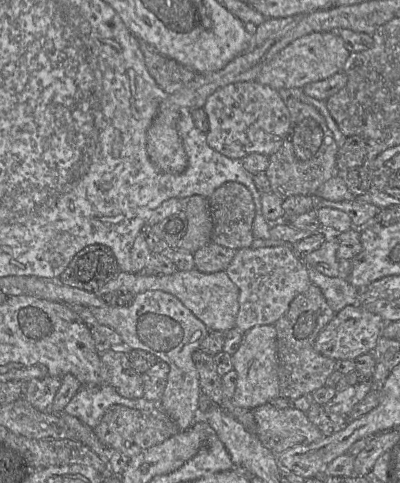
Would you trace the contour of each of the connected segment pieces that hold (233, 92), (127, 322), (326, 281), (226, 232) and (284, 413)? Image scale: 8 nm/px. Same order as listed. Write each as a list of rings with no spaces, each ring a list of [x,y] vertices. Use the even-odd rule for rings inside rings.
[[[256,80],[219,88],[207,98],[203,109],[210,126],[207,144],[231,159],[242,159],[251,153],[267,156],[275,153],[290,126],[290,112],[279,92]]]
[[[160,290],[137,294],[130,306],[91,307],[92,314],[101,325],[115,330],[122,338],[126,350],[143,350],[167,363],[170,372],[161,398],[161,407],[179,431],[190,428],[200,418],[199,375],[192,354],[200,348],[210,330],[175,296]]]
[[[307,267],[310,281],[318,286],[328,305],[338,313],[347,305],[360,303],[360,289],[354,287],[345,278],[329,277],[313,267]]]
[[[226,182],[208,198],[212,215],[211,242],[239,250],[249,248],[254,236],[255,204],[249,189],[239,182]]]
[[[267,403],[253,409],[256,435],[274,454],[321,440],[323,433],[296,408],[280,409]]]

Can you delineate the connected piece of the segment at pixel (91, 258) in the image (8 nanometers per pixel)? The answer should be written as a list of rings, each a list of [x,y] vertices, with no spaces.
[[[94,244],[81,250],[60,275],[60,282],[96,294],[104,285],[121,273],[118,261],[110,248]]]

